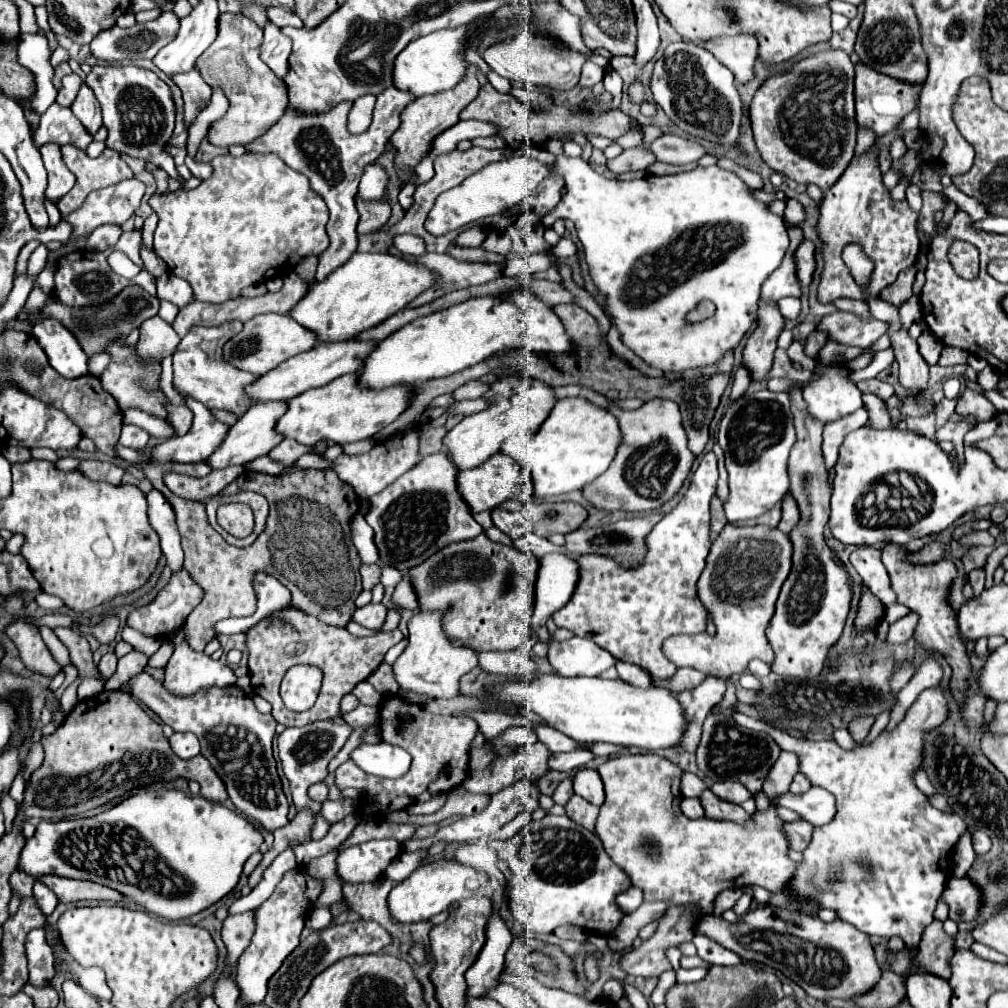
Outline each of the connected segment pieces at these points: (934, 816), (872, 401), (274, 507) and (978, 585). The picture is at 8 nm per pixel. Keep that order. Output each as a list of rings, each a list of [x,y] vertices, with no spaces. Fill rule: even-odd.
[[[940,686],[928,688],[920,692],[916,702],[908,708],[904,720],[894,730],[884,730],[876,740],[868,746],[860,746],[854,750],[840,748],[834,740],[796,740],[782,730],[774,730],[764,723],[747,715],[734,711],[732,717],[738,726],[766,732],[774,738],[774,742],[782,750],[794,750],[800,756],[800,772],[808,776],[814,786],[820,786],[836,796],[838,812],[834,820],[822,828],[814,828],[814,836],[810,846],[804,850],[804,860],[798,864],[796,876],[792,880],[790,896],[786,894],[772,894],[770,904],[800,910],[798,902],[802,900],[818,900],[822,908],[834,908],[840,914],[840,920],[850,922],[860,932],[876,934],[882,938],[900,936],[906,946],[910,948],[912,956],[918,952],[920,936],[924,928],[934,920],[936,902],[946,888],[948,880],[948,858],[958,842],[958,838],[966,832],[966,824],[958,814],[946,814],[936,810],[926,796],[916,788],[912,776],[922,764],[922,746],[924,736],[938,728],[948,714],[946,696]]]
[[[864,394],[864,404],[870,408],[870,426],[872,428],[878,428],[878,430],[892,428],[890,416],[888,416],[888,408],[886,408],[886,404],[880,402],[878,396]]]
[[[146,462],[142,470],[152,482],[152,486],[160,490],[170,502],[182,536],[184,568],[204,592],[202,602],[192,610],[192,614],[184,624],[186,640],[196,652],[202,652],[206,644],[216,636],[214,632],[216,622],[232,616],[254,614],[256,604],[254,604],[252,580],[254,580],[254,574],[258,572],[278,578],[278,582],[282,582],[290,590],[292,604],[298,610],[310,616],[316,616],[324,624],[346,626],[352,620],[352,614],[356,610],[354,600],[362,592],[362,584],[360,584],[358,564],[350,562],[348,538],[336,514],[356,514],[360,508],[360,500],[354,494],[354,490],[350,490],[350,486],[346,486],[338,478],[338,474],[334,474],[332,470],[322,472],[312,468],[296,470],[286,476],[254,474],[248,470],[240,474],[224,490],[224,494],[242,492],[242,490],[260,492],[268,500],[270,512],[268,512],[264,532],[250,546],[236,548],[236,546],[230,546],[210,526],[206,508],[202,506],[202,502],[178,498],[166,488],[162,480],[164,472],[168,470],[198,478],[206,476],[212,472],[208,462]],[[348,492],[350,492],[350,500],[348,500]]]
[[[974,568],[970,574],[968,574],[968,578],[970,578],[970,586],[972,586],[972,590],[974,590],[974,596],[978,596],[978,594],[982,594],[982,588],[984,588],[984,570],[982,568]]]

